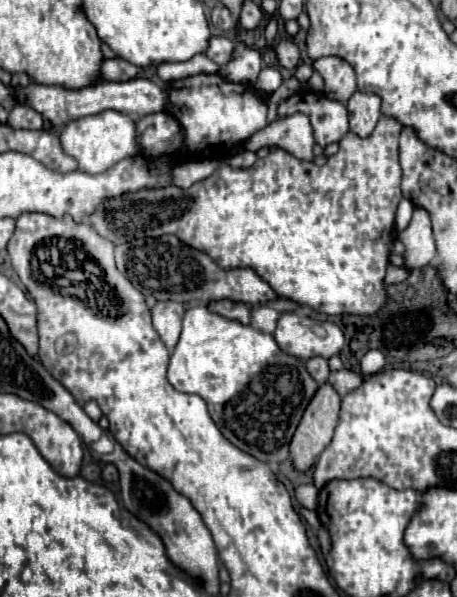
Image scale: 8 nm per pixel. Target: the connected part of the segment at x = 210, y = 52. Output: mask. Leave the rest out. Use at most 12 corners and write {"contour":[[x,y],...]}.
{"contour":[[210,37],[204,55],[218,65],[230,59],[234,43]]}

